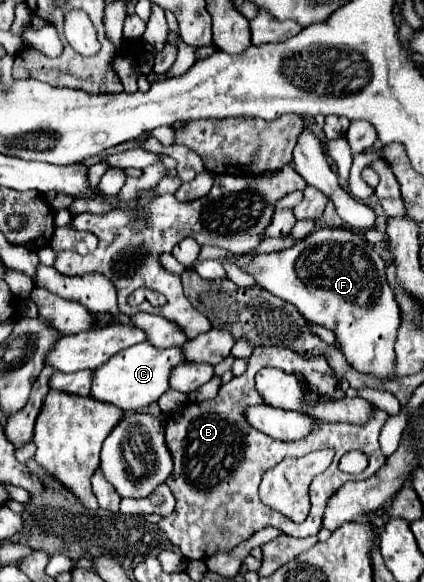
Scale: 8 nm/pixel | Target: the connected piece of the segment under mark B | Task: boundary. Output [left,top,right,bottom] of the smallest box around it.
[157,347,387,559]

